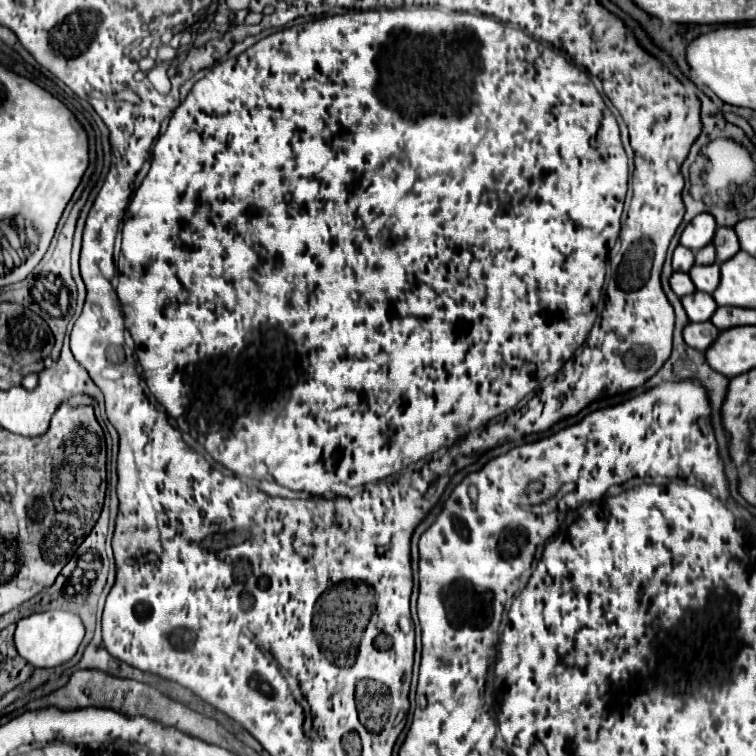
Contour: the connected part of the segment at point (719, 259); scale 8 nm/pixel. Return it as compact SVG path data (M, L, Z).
M718 228L712 244L716 248L716 264L722 264L722 262L730 260L740 250L734 228Z

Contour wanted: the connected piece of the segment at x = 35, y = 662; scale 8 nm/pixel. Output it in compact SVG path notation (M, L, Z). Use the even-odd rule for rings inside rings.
M48 610L22 618L14 634L18 654L24 660L28 660L34 668L52 668L68 662L76 654L82 638L84 638L84 624L78 614L68 610Z

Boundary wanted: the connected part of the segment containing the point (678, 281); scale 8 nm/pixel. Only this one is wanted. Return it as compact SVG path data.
M674 272L674 274L670 276L670 286L672 286L672 290L674 290L674 294L676 294L678 298L696 292L690 276L684 274L684 272Z

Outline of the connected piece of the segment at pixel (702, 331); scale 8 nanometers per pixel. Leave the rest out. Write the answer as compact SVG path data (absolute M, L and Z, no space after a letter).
M710 320L700 322L700 324L690 322L688 328L684 330L684 340L688 340L688 344L692 344L692 348L700 348L702 352L706 352L718 336L720 336L720 330Z

